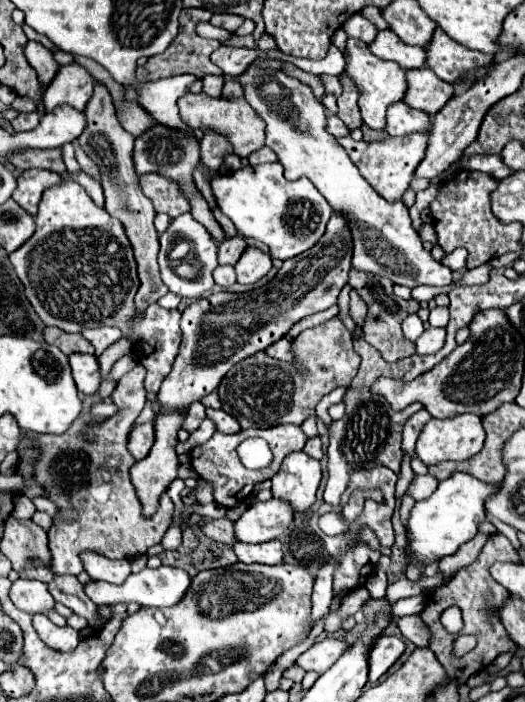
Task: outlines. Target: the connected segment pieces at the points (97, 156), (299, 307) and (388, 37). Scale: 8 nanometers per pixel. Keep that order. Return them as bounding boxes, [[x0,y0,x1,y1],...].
[[78,84,168,314],[132,214,352,514],[368,30,424,70]]

